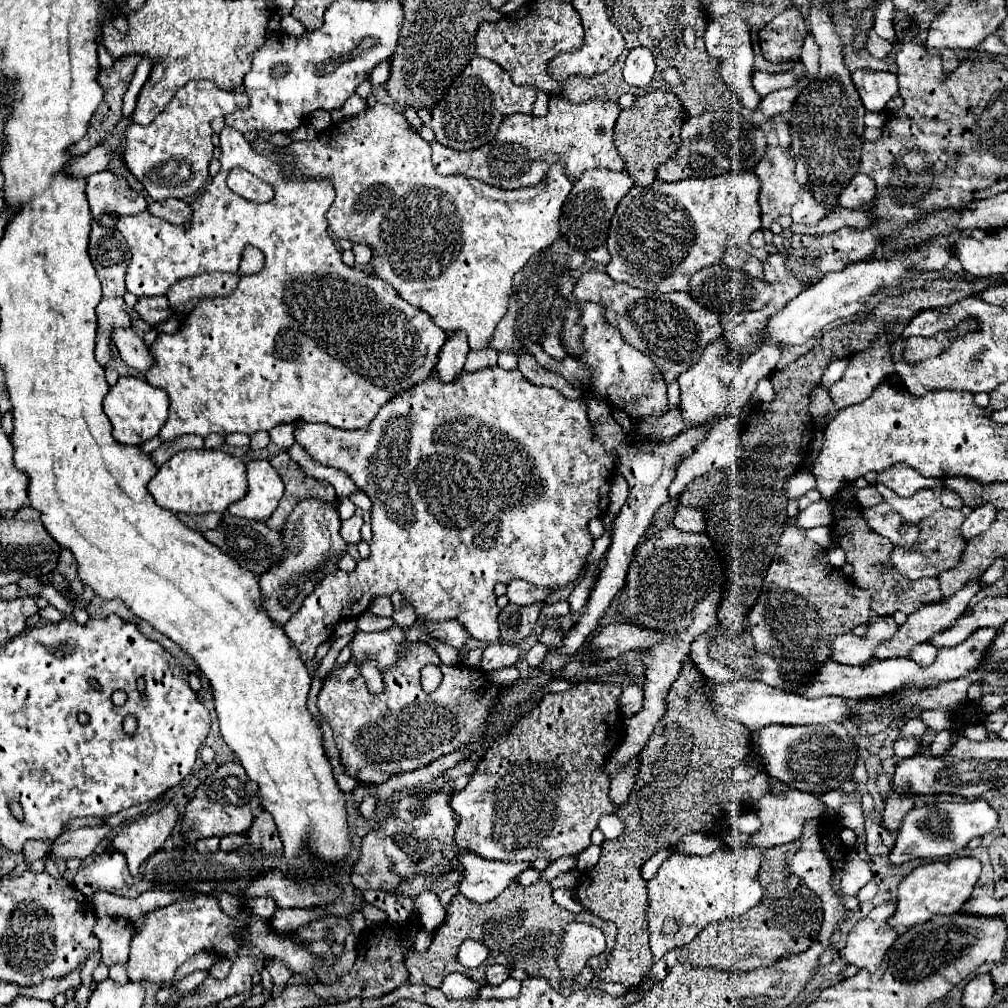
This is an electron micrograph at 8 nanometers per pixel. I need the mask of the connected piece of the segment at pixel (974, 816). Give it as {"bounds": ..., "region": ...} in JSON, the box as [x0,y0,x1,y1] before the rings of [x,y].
{"bounds":[890,800,998,866],"region":[[[986,800],[960,802],[960,804],[934,802],[920,808],[912,808],[900,824],[896,844],[890,852],[890,862],[894,866],[900,866],[916,858],[940,860],[940,858],[954,856],[958,850],[962,850],[968,844],[968,840],[988,834],[996,826],[996,822],[998,822],[998,814]]]}

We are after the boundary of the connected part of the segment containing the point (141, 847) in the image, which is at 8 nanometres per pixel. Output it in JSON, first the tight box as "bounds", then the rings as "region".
{"bounds":[112,806,176,876],"region":[[[166,806],[150,814],[148,818],[134,820],[112,838],[112,850],[122,852],[126,856],[132,876],[138,874],[142,862],[146,862],[154,852],[164,848],[164,842],[170,836],[176,820],[176,808]]]}

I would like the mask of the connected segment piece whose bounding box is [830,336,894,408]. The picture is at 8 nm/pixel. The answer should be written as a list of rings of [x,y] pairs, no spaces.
[[[882,336],[872,348],[852,356],[842,380],[830,388],[830,398],[836,408],[848,408],[866,400],[874,388],[890,374],[894,374],[894,362],[890,358],[892,344]]]

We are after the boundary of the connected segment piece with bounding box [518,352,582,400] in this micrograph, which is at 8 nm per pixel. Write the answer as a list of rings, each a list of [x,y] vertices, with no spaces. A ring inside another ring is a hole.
[[[525,352],[519,356],[518,369],[522,372],[525,378],[533,384],[555,388],[566,398],[575,400],[576,398],[580,398],[582,395],[580,390],[574,388],[561,375],[549,372],[540,366],[533,355],[529,352]]]

